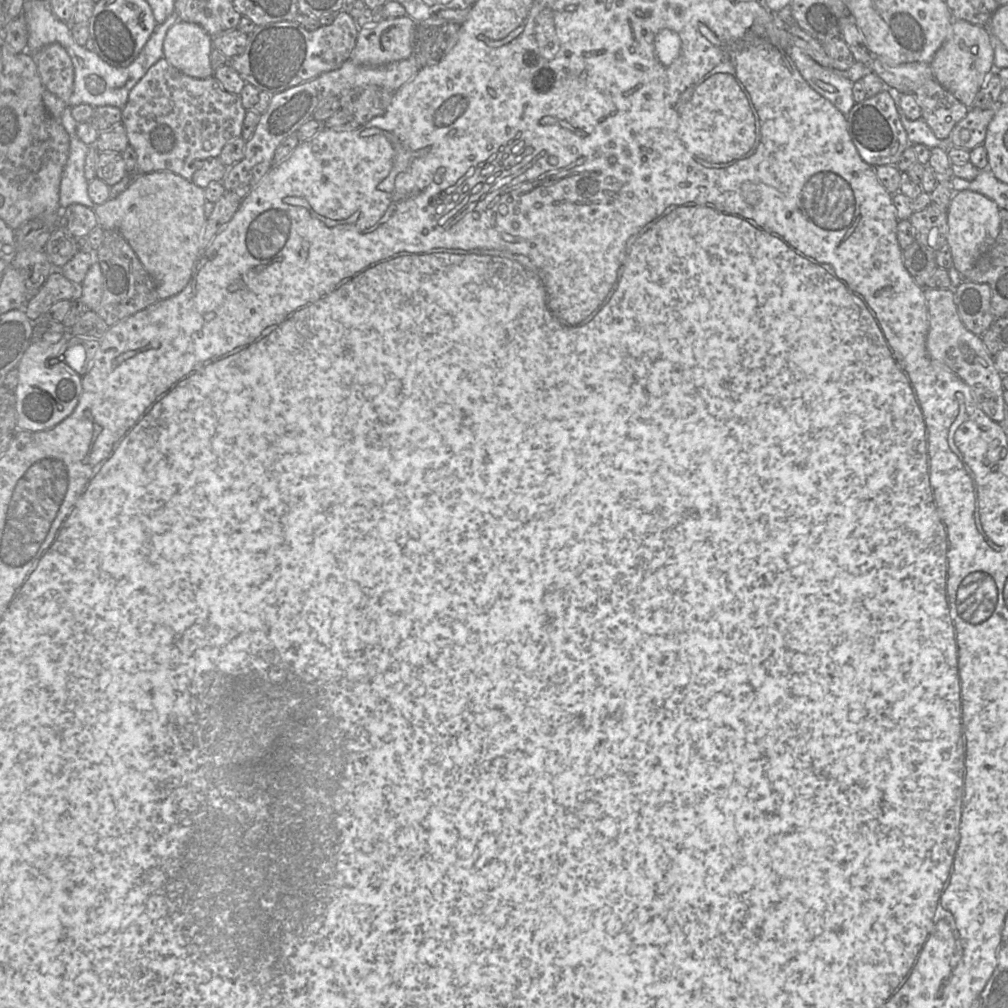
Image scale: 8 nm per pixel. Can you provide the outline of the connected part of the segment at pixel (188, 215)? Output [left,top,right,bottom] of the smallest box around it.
[94,171,206,300]

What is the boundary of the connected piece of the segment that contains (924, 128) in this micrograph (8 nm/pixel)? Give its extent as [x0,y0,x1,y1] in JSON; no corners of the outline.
[884,85,952,151]

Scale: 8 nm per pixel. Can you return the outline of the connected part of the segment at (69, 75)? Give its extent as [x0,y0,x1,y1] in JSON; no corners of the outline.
[31,43,74,106]

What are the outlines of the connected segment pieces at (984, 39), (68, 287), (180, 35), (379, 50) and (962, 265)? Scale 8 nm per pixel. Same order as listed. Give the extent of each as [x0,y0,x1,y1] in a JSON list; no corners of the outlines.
[[930,19,994,108],[24,268,81,323],[163,22,214,79],[349,15,417,66],[947,190,1000,276]]

